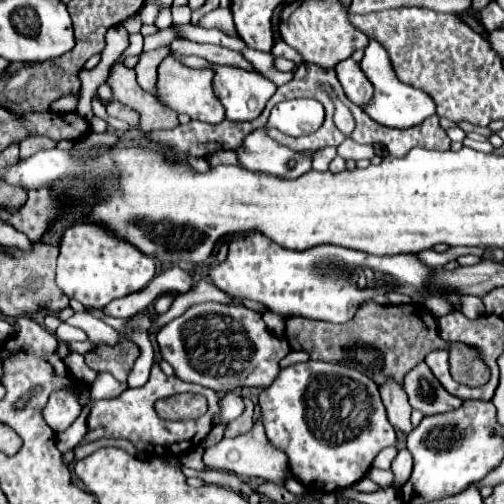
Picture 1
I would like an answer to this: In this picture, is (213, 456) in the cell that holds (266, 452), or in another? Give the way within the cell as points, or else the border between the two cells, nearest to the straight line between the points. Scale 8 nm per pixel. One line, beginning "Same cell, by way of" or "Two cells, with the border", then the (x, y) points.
Same cell, by way of (226, 447)

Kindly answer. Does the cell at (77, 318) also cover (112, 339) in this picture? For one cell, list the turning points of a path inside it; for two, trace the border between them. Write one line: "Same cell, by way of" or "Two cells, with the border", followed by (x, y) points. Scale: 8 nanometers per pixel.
Same cell, by way of (95, 323)

